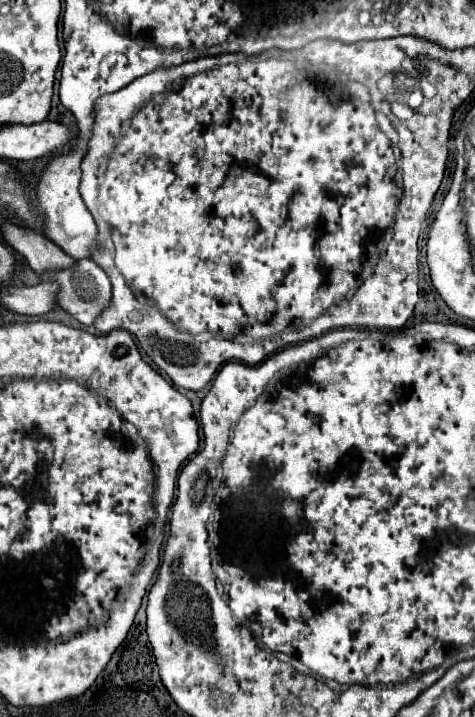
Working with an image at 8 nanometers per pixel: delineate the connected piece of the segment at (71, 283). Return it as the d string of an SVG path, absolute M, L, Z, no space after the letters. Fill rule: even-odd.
M91 259L77 261L77 265L73 269L65 269L65 271L57 271L57 273L45 273L41 279L47 279L47 277L51 277L53 281L57 281L61 285L59 305L69 315L73 315L79 323L83 323L83 325L93 325L95 319L105 311L105 307L109 307L109 301L111 301L111 283L109 283L109 277Z

